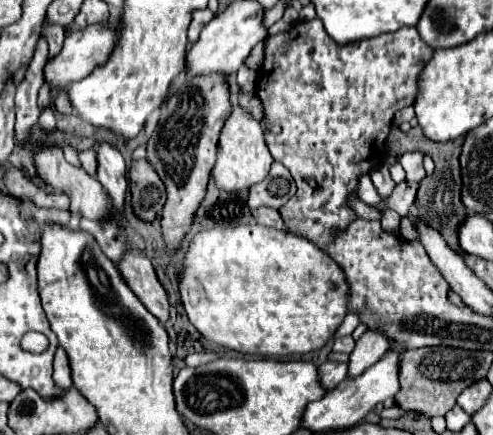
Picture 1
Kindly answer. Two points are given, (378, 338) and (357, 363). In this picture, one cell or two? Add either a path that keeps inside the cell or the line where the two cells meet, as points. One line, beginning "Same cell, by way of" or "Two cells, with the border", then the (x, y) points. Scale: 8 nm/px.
Same cell, by way of (373, 352)

